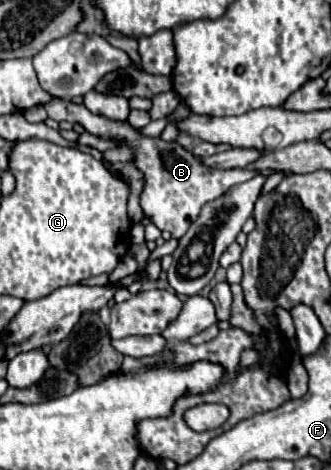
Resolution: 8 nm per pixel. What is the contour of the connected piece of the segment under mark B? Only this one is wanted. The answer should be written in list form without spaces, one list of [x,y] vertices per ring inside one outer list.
[[[51,100],[45,104],[45,110],[49,118],[61,122],[67,120],[71,124],[81,124],[89,134],[111,138],[119,146],[127,146],[133,154],[133,166],[143,174],[145,186],[139,194],[139,204],[145,212],[145,216],[159,228],[171,232],[173,238],[181,238],[189,222],[195,222],[195,216],[199,216],[199,208],[203,204],[217,200],[227,192],[231,186],[251,180],[251,176],[271,176],[275,170],[247,170],[247,168],[231,168],[231,170],[219,170],[219,168],[207,168],[201,158],[197,158],[193,152],[183,148],[177,142],[165,142],[163,138],[149,138],[143,136],[139,130],[135,130],[129,122],[115,122],[115,120],[103,120],[103,116],[95,116],[93,112],[87,112],[83,104],[73,104],[69,100]]]

